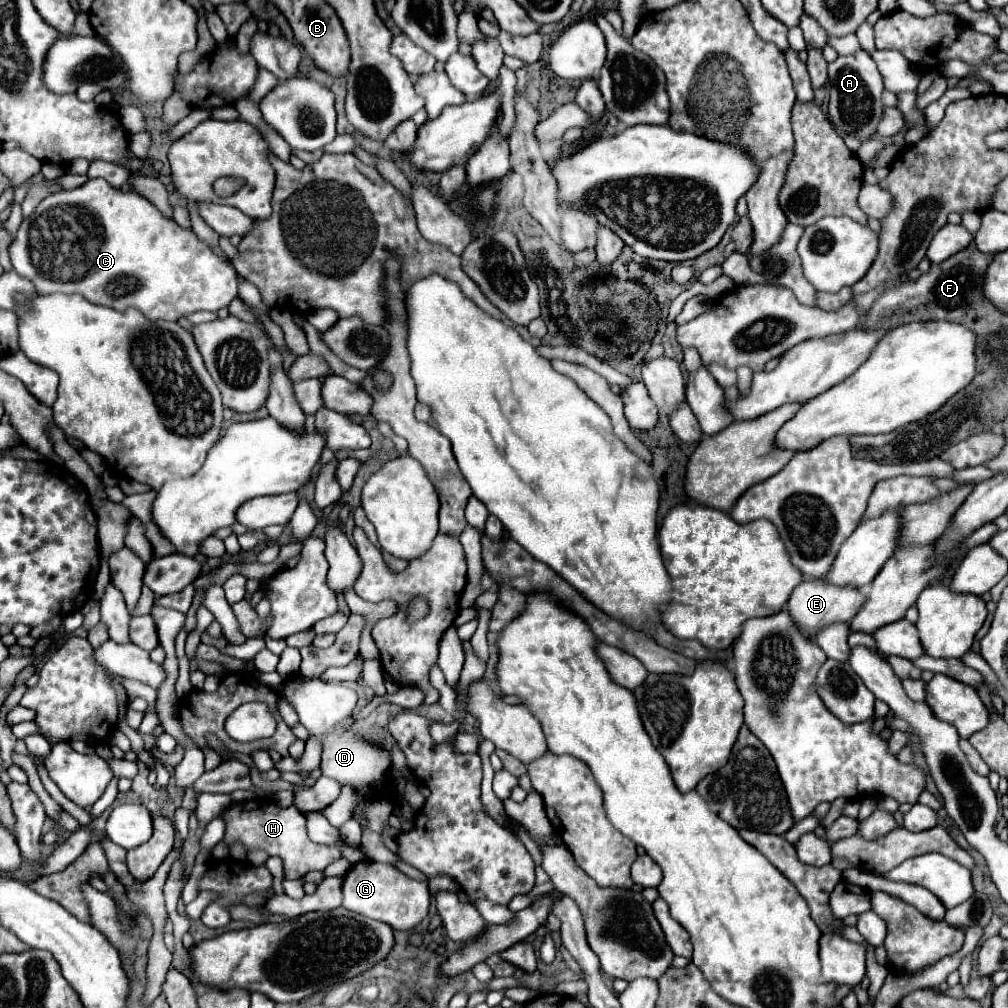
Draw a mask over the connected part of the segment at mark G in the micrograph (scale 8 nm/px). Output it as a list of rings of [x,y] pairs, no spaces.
[[[361,860],[349,868],[343,878],[343,908],[363,914],[367,918],[389,924],[395,930],[413,930],[427,916],[431,902],[431,894],[427,890],[427,882],[415,880],[399,872],[395,866]]]

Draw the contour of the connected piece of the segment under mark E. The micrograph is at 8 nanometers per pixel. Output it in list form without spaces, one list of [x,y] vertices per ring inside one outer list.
[[[805,580],[793,590],[785,608],[791,614],[795,626],[799,626],[799,630],[807,638],[813,640],[817,636],[817,632],[823,630],[825,626],[829,626],[833,622],[849,622],[857,614],[859,606],[863,604],[863,598],[865,598],[863,592],[855,590],[855,588],[837,588],[823,580]]]

